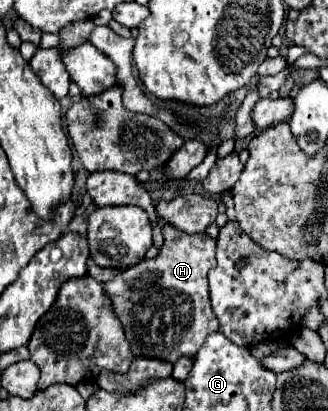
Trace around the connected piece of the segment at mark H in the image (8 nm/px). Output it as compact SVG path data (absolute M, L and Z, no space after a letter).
M164 226L164 238L166 238L166 242L164 242L164 246L160 248L160 252L158 252L158 256L156 256L154 260L142 260L142 262L138 262L136 266L122 270L118 276L114 276L112 280L108 280L108 282L104 284L104 294L112 300L112 308L114 308L116 316L120 318L120 322L122 322L122 326L124 326L124 334L126 334L126 338L128 338L128 342L130 342L132 354L138 356L138 358L156 358L156 360L164 360L164 362L174 364L178 358L194 358L196 352L202 348L204 340L206 340L212 332L218 332L218 326L220 326L220 324L218 324L218 320L216 320L216 314L214 314L212 308L210 308L208 278L206 278L208 270L216 266L216 258L214 258L216 242L214 242L208 234L186 234L186 232L180 232L180 230L176 230L176 228L168 228L168 226Z

